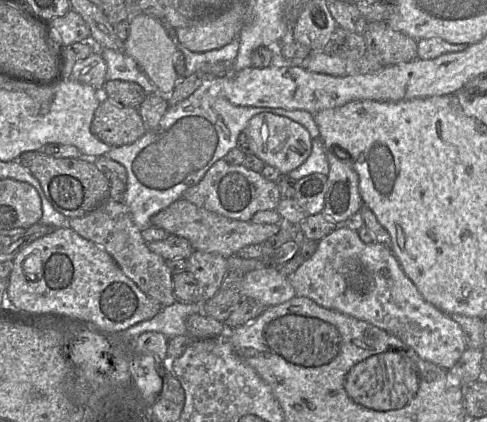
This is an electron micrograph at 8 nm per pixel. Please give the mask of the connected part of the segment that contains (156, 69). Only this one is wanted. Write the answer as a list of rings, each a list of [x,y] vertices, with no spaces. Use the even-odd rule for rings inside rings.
[[[136,15],[130,19],[129,24],[130,32],[124,42],[125,54],[137,63],[161,95],[169,96],[178,82],[178,75],[174,68],[174,55],[177,48],[168,36],[165,25],[147,15]]]

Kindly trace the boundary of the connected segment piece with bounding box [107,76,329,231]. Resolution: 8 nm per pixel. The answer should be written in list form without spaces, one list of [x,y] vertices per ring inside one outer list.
[[[231,76],[205,78],[188,98],[182,102],[169,106],[156,129],[146,133],[132,144],[112,147],[107,157],[123,165],[127,172],[126,192],[123,202],[130,209],[133,221],[140,231],[151,227],[151,217],[165,209],[173,202],[183,197],[184,193],[200,182],[206,172],[218,160],[224,159],[227,153],[237,147],[238,136],[247,128],[249,120],[260,113],[271,113],[287,117],[302,125],[312,138],[312,150],[309,157],[298,168],[288,175],[298,181],[312,173],[329,174],[329,163],[325,154],[325,146],[319,138],[319,129],[313,115],[304,110],[285,110],[282,108],[235,106],[225,96],[225,84]]]

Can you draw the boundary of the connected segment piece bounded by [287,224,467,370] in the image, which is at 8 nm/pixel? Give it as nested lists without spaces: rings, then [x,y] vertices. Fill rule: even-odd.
[[[343,224],[319,240],[312,257],[287,277],[296,296],[367,321],[399,338],[422,359],[447,370],[467,348],[460,325],[421,296],[390,247],[366,244],[356,230]]]

